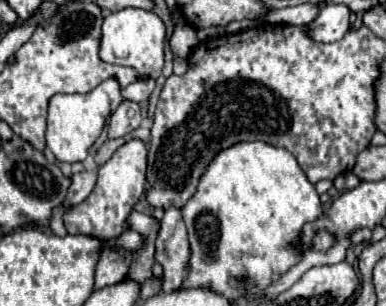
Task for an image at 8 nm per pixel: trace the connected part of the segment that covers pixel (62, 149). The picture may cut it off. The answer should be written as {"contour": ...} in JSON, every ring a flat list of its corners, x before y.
{"contour":[[113,76,103,80,87,94,55,94,49,100,49,116,46,126,46,146,55,154,59,162,83,162,89,156,91,146,101,136,107,118,125,100,121,95,120,85]]}

